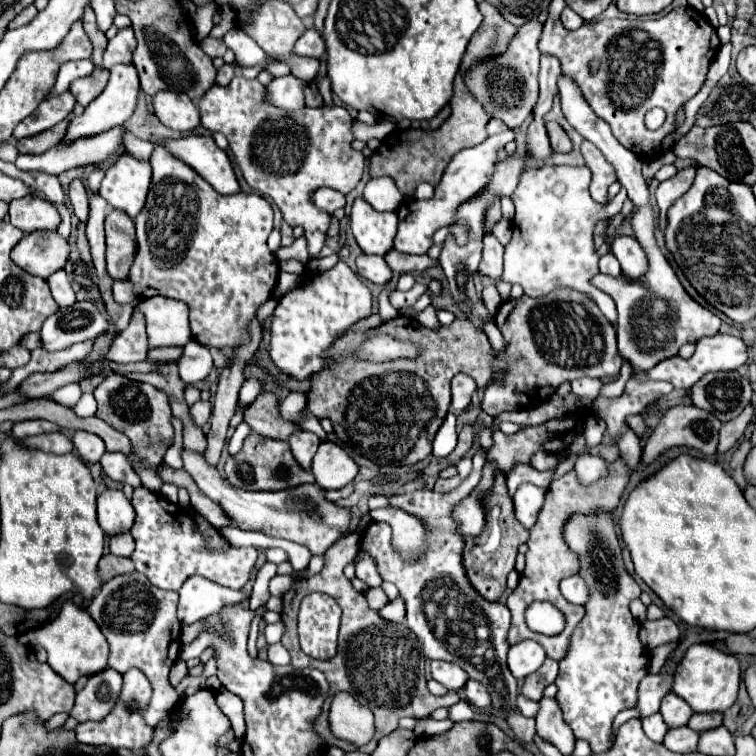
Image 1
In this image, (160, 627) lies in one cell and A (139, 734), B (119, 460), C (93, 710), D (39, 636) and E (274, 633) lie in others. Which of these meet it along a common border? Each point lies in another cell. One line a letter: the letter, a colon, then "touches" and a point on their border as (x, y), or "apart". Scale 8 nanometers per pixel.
A: touches (151, 695)
B: apart
C: touches (115, 669)
D: touches (102, 633)
E: apart

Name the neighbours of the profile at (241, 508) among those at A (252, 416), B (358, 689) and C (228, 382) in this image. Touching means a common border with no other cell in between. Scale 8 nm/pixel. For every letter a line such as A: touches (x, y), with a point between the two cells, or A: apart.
A: apart
B: touches (337, 541)
C: touches (207, 461)

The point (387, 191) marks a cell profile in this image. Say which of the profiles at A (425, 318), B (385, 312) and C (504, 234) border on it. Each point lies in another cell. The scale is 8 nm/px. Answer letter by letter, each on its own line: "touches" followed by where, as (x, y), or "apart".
A: apart
B: apart
C: apart

